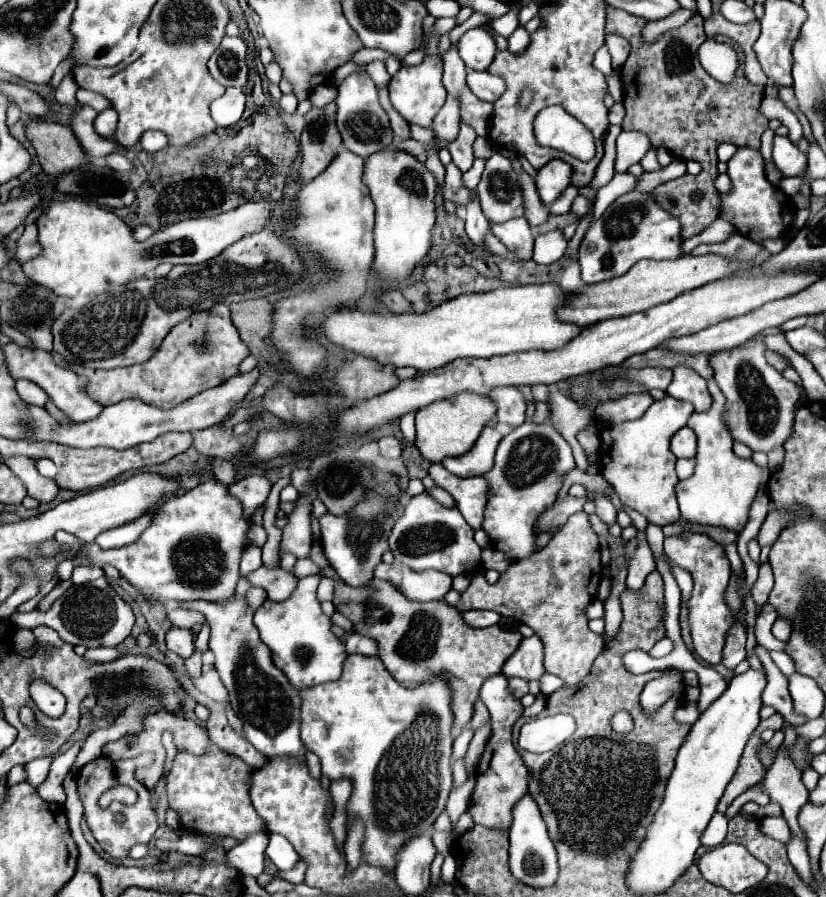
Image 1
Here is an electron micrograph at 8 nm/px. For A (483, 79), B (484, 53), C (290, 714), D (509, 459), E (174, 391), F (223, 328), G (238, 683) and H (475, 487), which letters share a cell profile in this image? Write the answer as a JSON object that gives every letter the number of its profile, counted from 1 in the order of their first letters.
{"A":1,"B":2,"C":3,"D":4,"E":5,"F":5,"G":3,"H":6}

